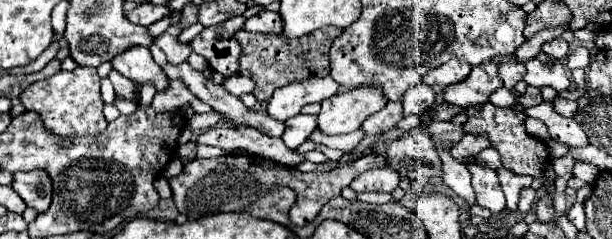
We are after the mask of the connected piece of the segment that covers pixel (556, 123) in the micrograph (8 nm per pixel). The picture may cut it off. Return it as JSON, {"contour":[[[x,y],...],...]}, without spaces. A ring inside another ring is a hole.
{"contour":[[[541,103],[541,105],[526,108],[525,113],[529,117],[541,119],[547,125],[549,135],[553,139],[557,139],[557,141],[567,143],[571,149],[587,145],[587,135],[581,131],[581,125],[575,119],[571,119],[571,117],[557,115],[553,111],[551,103]]]}

